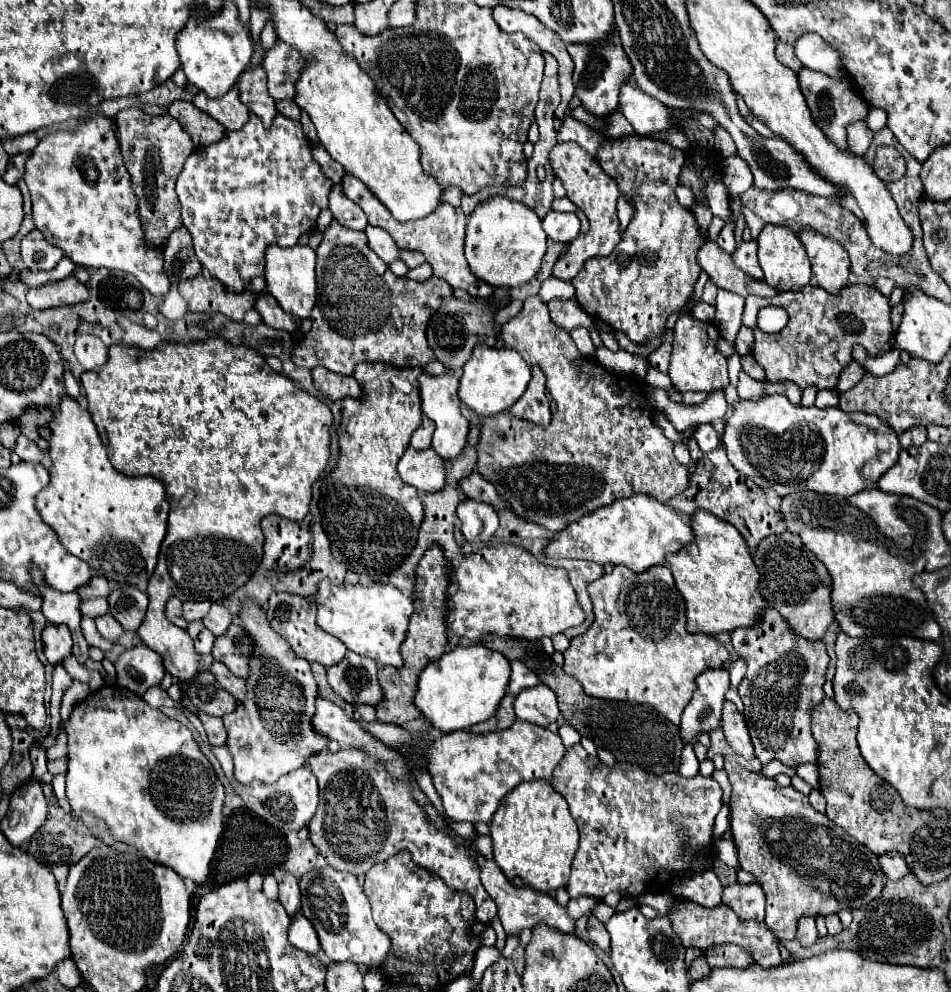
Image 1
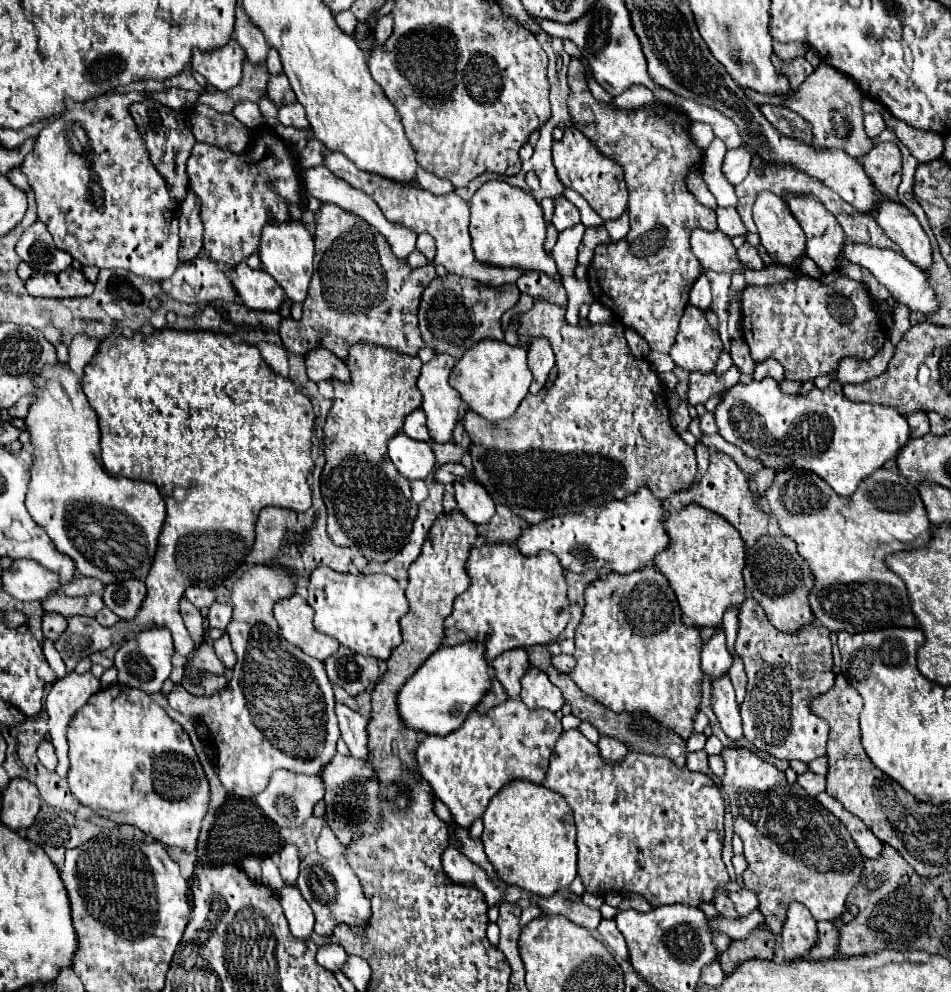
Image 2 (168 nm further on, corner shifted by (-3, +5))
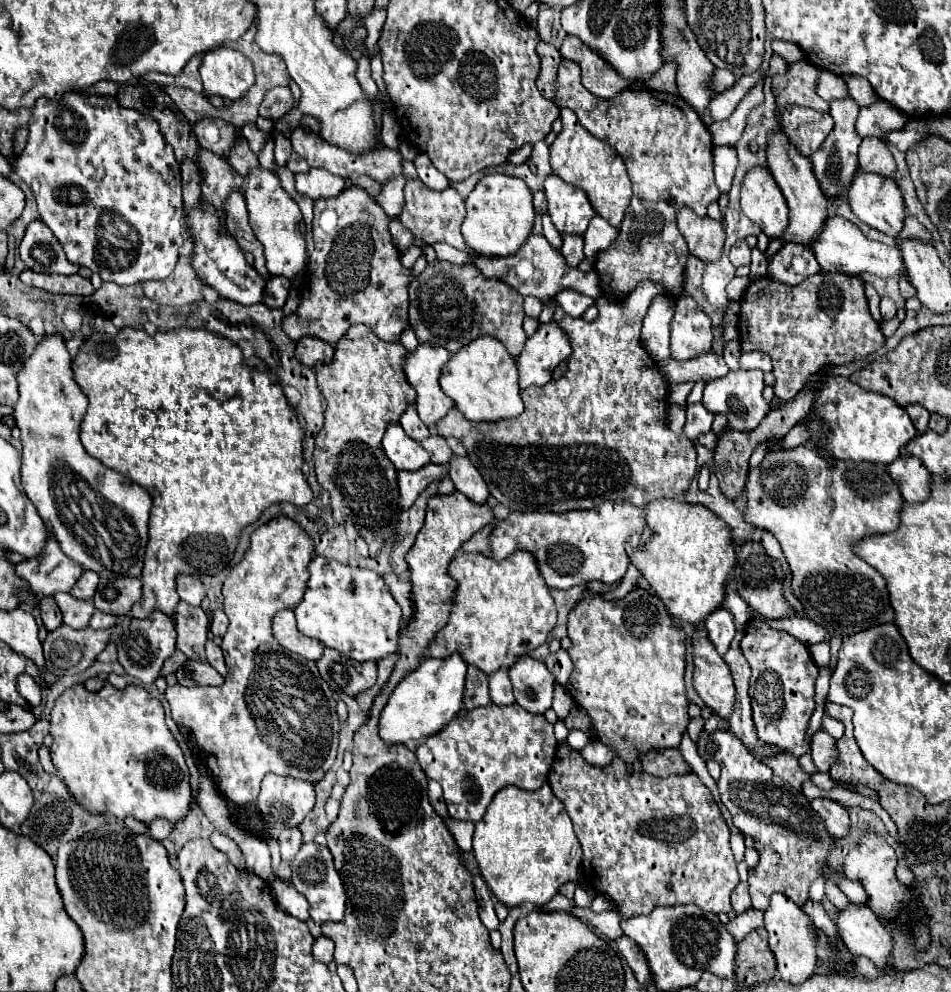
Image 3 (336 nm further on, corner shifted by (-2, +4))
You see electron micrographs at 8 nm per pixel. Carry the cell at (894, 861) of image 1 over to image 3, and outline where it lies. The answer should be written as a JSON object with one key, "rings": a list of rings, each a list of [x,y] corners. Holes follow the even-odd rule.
{"rings":[[[815,798],[811,802],[811,808],[823,818],[825,828],[827,828],[829,834],[839,836],[839,838],[847,836],[847,832],[849,832],[849,814],[839,802],[829,800],[829,798]]]}

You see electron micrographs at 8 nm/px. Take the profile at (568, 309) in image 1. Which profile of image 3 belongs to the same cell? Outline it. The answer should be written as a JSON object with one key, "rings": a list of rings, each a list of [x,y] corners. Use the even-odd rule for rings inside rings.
{"rings":[[[569,108],[561,110],[561,122],[563,122],[563,130],[557,134],[555,142],[551,144],[553,174],[557,174],[567,184],[583,188],[597,214],[603,216],[607,222],[611,222],[611,226],[619,226],[633,196],[631,180],[627,176],[627,168],[621,154],[607,142],[589,134],[579,124],[575,112],[571,112]]]}

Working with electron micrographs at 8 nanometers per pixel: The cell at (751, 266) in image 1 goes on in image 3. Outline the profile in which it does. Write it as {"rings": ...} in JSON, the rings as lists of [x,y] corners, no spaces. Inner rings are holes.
{"rings":[[[737,240],[729,252],[729,260],[731,264],[737,268],[737,266],[747,266],[751,264],[751,248],[747,246],[745,240]]]}

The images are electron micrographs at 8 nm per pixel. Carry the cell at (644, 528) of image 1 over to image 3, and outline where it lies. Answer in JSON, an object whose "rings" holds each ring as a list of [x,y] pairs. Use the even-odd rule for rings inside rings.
{"rings":[[[605,502],[593,510],[573,512],[511,512],[489,536],[491,556],[495,560],[507,558],[515,550],[529,550],[537,558],[541,576],[549,588],[567,590],[585,582],[619,582],[629,566],[625,546],[639,546],[645,528],[645,508],[633,504]]]}

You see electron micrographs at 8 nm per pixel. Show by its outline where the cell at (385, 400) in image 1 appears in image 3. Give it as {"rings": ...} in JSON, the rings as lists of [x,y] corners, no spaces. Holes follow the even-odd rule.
{"rings":[[[355,324],[335,346],[335,356],[331,364],[315,364],[317,386],[325,398],[325,426],[315,438],[315,474],[319,484],[331,494],[333,518],[337,522],[353,518],[359,534],[369,544],[369,556],[377,556],[387,540],[393,538],[399,522],[399,490],[397,490],[397,470],[387,462],[381,448],[381,438],[391,422],[399,422],[407,406],[415,404],[415,390],[403,374],[407,350],[399,342],[383,342],[371,334],[369,326]]]}

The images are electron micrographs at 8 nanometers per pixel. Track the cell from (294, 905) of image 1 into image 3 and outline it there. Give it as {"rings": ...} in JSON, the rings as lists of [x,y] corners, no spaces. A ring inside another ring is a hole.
{"rings":[[[285,828],[279,834],[279,846],[281,846],[281,856],[283,860],[293,860],[297,850],[301,848],[301,832],[299,828]]]}

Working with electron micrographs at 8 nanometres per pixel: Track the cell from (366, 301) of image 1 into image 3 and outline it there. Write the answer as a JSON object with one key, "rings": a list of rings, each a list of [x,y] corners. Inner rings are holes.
{"rings":[[[347,186],[343,194],[327,200],[317,200],[313,206],[313,228],[311,236],[315,242],[315,250],[311,254],[309,270],[301,282],[301,304],[299,308],[283,318],[283,330],[291,340],[299,340],[303,336],[315,336],[331,346],[339,342],[339,338],[353,326],[365,324],[369,326],[381,340],[399,342],[401,332],[409,326],[407,308],[409,308],[409,270],[401,266],[399,252],[391,242],[391,234],[387,230],[387,214],[383,208],[359,186]],[[323,210],[333,210],[337,214],[337,228],[333,232],[325,232],[319,226],[319,216]]]}

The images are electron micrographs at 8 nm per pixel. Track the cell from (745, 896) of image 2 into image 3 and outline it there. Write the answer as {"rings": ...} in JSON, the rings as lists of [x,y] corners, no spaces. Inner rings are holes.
{"rings":[[[739,882],[737,884],[737,888],[731,894],[731,902],[733,902],[733,910],[737,914],[745,912],[751,906],[751,898],[749,898],[749,890],[747,890],[747,884],[745,882]]]}

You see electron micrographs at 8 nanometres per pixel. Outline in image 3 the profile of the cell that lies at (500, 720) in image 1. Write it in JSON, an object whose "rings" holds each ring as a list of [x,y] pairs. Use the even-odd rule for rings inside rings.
{"rings":[[[467,666],[463,708],[473,710],[473,708],[479,708],[479,706],[487,706],[487,704],[491,704],[489,688],[487,688],[487,674],[477,670],[475,666]]]}

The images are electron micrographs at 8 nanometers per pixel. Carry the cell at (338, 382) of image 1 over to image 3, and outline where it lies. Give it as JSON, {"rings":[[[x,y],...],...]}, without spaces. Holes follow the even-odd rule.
{"rings":[[[301,338],[295,344],[295,356],[305,366],[315,366],[315,362],[329,364],[333,360],[333,346],[317,338]]]}

